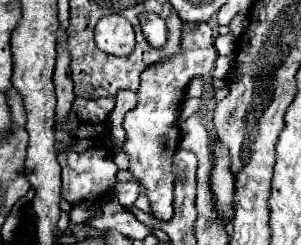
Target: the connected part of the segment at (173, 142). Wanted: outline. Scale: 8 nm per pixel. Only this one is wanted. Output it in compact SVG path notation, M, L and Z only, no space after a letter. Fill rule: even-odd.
M183 23L183 45L181 51L167 61L159 61L147 67L141 73L141 85L137 91L137 105L125 115L123 127L126 137L123 151L129 155L131 165L129 171L133 179L145 189L145 195L151 201L153 217L159 221L169 221L173 217L173 189L175 189L175 175L173 175L173 155L179 147L179 109L185 101L185 89L191 77L199 77L211 73L215 67L217 49L213 45L213 31L209 23Z

